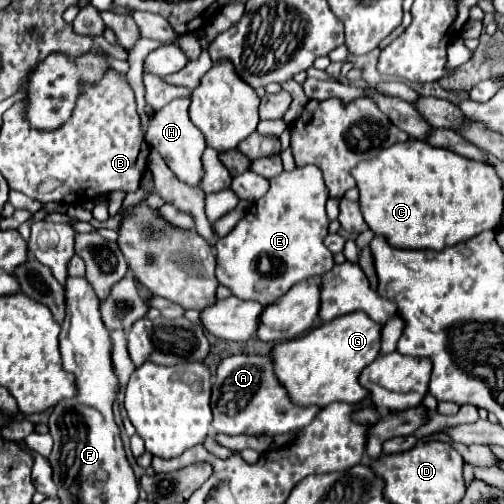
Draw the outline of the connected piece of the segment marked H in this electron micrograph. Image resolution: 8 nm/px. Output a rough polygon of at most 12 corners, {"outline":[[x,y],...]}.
{"outline":[[188,98],[160,108],[146,140],[186,184],[202,176],[204,135]]}

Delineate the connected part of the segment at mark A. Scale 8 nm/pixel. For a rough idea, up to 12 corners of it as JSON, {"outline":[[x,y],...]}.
{"outline":[[228,356],[212,428],[278,436],[320,412],[296,406],[270,356]]}

